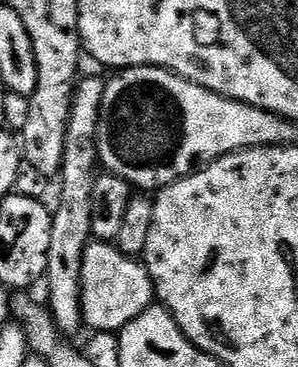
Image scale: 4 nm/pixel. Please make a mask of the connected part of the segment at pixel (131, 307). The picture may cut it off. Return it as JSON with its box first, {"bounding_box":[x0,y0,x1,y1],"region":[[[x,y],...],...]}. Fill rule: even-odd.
{"bounding_box":[81,241,154,334],"region":[[[90,241],[83,256],[81,273],[81,311],[85,317],[84,325],[88,329],[90,326],[90,331],[103,334],[119,332],[154,302],[153,277],[144,261],[132,254],[124,254],[112,242]]]}

